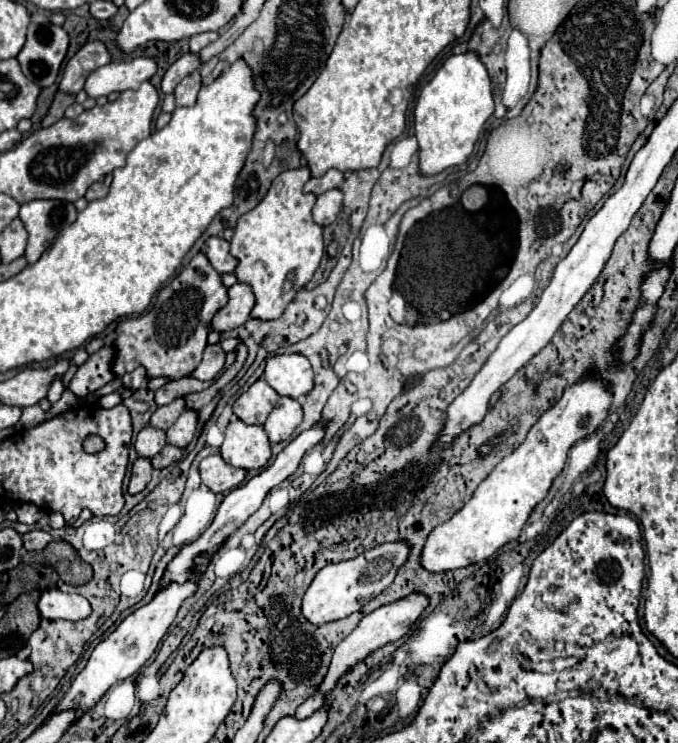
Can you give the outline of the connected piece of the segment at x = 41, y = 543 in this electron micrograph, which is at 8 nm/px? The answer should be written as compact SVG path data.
M29 531L21 539L23 539L23 547L27 551L41 551L53 537L45 531Z

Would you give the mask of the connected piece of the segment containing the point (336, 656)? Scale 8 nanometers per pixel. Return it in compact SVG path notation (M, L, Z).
M413 591L413 593L409 593L409 595L405 595L405 597L397 599L397 601L393 601L393 603L389 603L389 605L383 605L383 607L371 611L369 615L365 615L365 617L359 621L359 625L353 629L353 633L351 633L349 637L345 637L345 639L337 645L337 649L335 649L335 653L333 653L333 661L331 661L329 673L327 673L325 681L321 683L317 695L309 697L309 699L299 707L297 713L295 713L295 717L297 717L297 719L301 719L301 717L311 717L311 715L323 705L323 697L335 687L337 679L339 679L345 671L349 671L355 663L363 661L363 659L365 659L369 653L373 653L375 649L379 649L379 647L383 647L383 645L387 645L387 643L395 643L397 639L401 639L401 637L413 627L413 623L419 619L419 615L427 609L427 605L429 605L429 597L427 597L425 593L421 593L421 591Z

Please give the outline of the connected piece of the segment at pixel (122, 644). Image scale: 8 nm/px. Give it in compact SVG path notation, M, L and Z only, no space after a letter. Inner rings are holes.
M195 567L193 573L195 573L195 579L189 579L183 585L171 583L167 589L161 589L153 597L151 603L139 607L135 613L131 613L127 619L123 619L123 623L107 639L103 639L93 649L93 653L91 653L85 669L73 679L69 691L57 703L55 713L67 711L67 709L75 709L77 717L81 717L85 711L93 709L101 701L101 697L109 691L109 687L113 687L115 683L131 677L133 673L137 673L145 665L145 661L153 655L153 651L157 649L159 641L163 639L163 635L171 627L171 623L173 623L173 619L175 619L181 603L195 593L197 581L199 581L199 577L203 573L203 567Z

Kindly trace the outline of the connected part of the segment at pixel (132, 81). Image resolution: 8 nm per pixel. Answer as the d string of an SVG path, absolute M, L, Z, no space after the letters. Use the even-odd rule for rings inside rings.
M147 57L109 63L105 67L99 67L85 79L85 93L97 99L101 95L109 95L115 91L121 93L125 89L137 89L143 81L151 79L155 71L157 71L155 59L147 59Z

